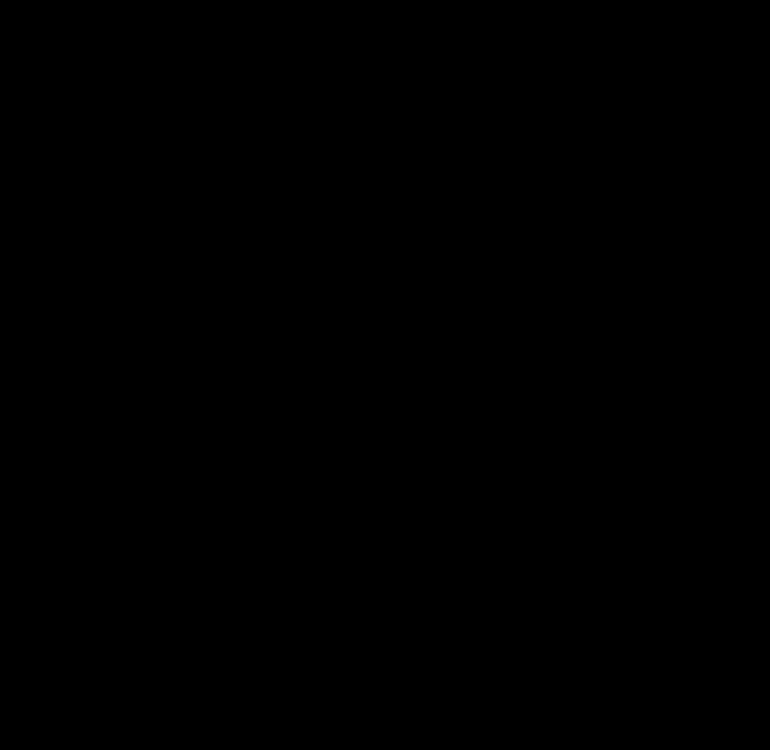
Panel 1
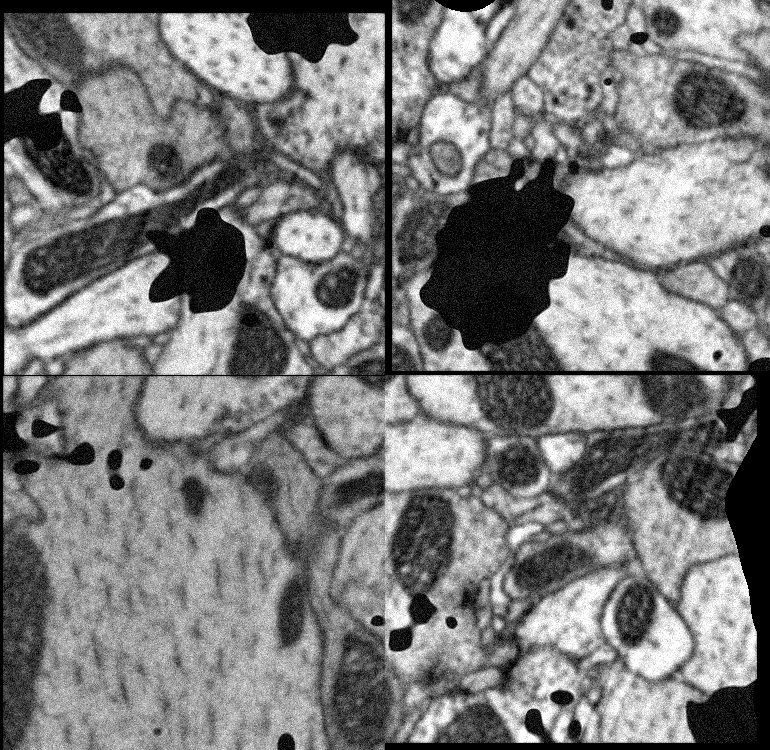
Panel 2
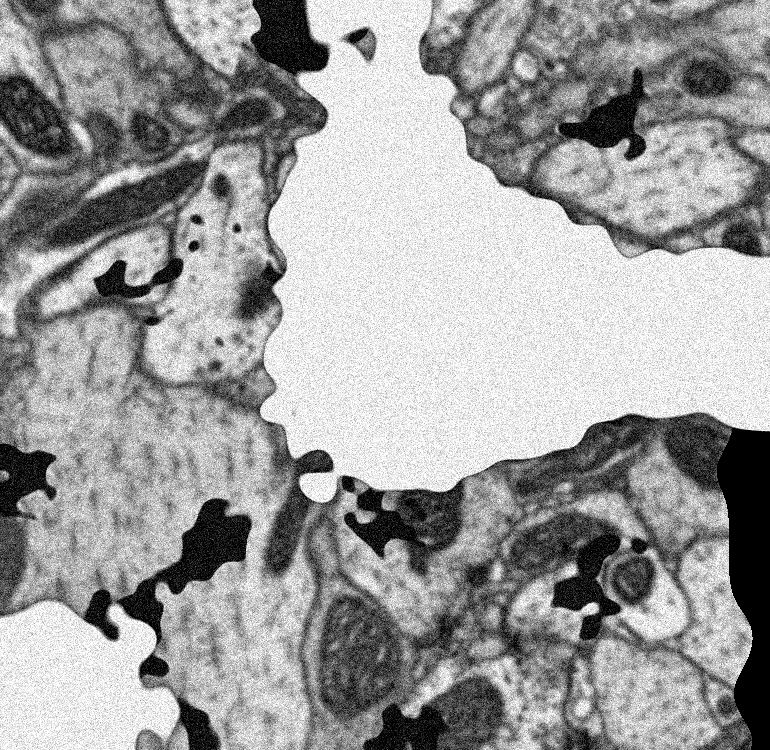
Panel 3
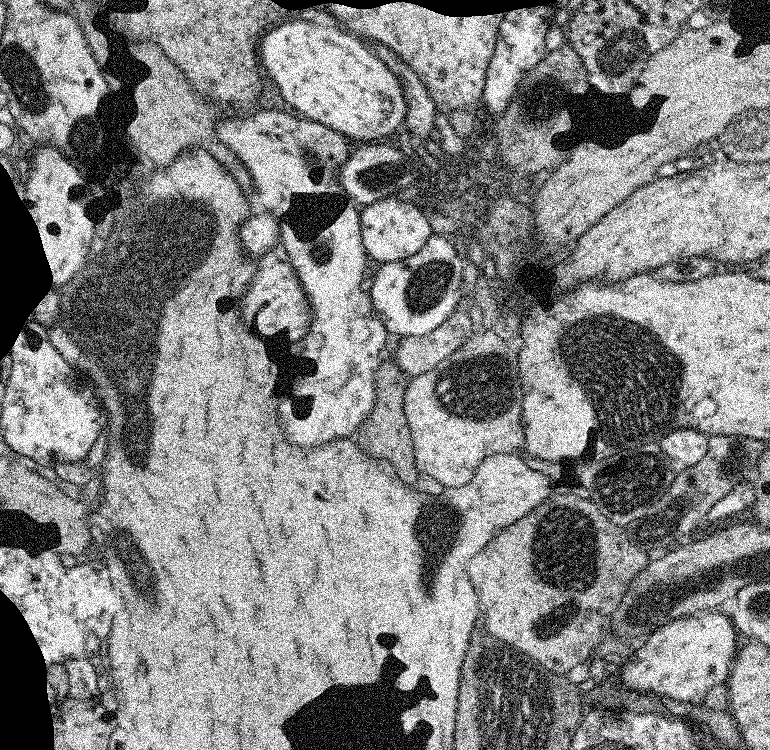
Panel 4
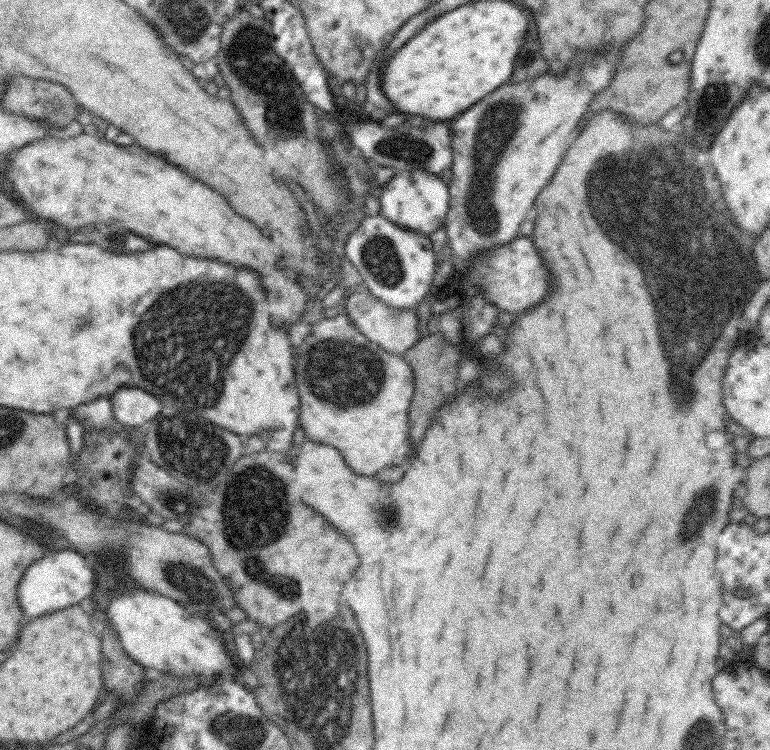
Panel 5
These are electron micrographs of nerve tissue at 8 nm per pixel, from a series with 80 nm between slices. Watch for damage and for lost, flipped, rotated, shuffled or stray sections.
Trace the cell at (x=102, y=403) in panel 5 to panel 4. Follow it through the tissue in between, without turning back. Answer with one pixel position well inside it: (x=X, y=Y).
(x=729, y=460)

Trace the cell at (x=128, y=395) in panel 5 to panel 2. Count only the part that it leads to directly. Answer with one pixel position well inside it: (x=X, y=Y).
(x=560, y=451)

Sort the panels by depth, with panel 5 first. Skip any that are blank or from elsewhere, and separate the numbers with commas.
5, 4, 3, 2

